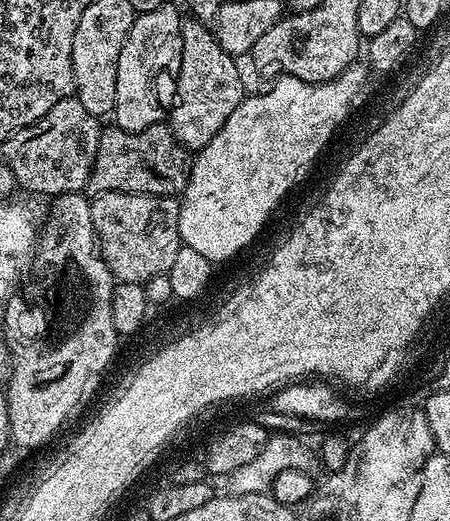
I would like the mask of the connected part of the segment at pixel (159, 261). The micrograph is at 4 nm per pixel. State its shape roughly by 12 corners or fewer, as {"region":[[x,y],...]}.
{"region":[[101,192],[97,252],[116,281],[166,277],[181,247],[173,196]]}

